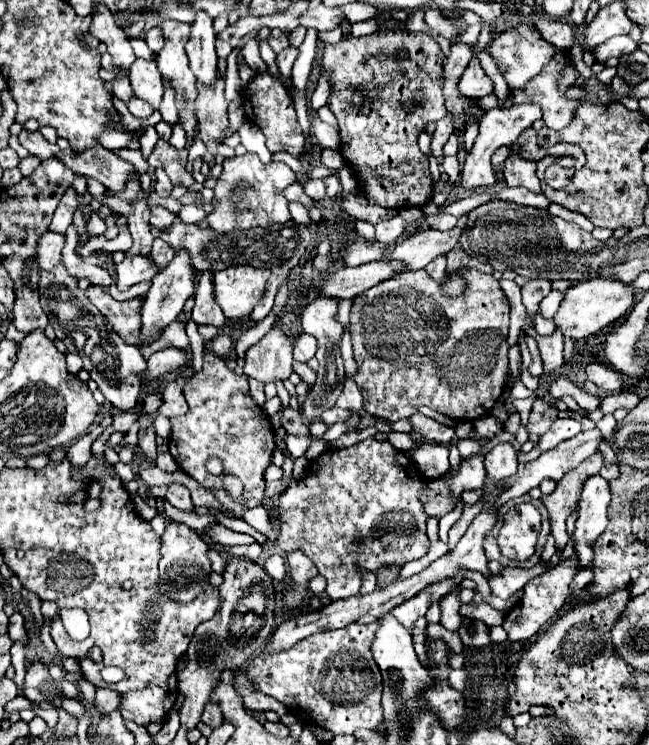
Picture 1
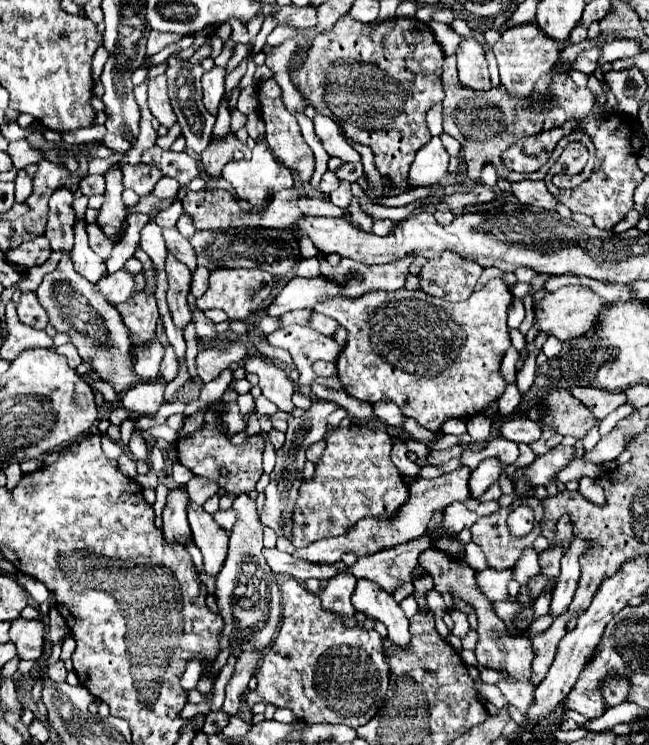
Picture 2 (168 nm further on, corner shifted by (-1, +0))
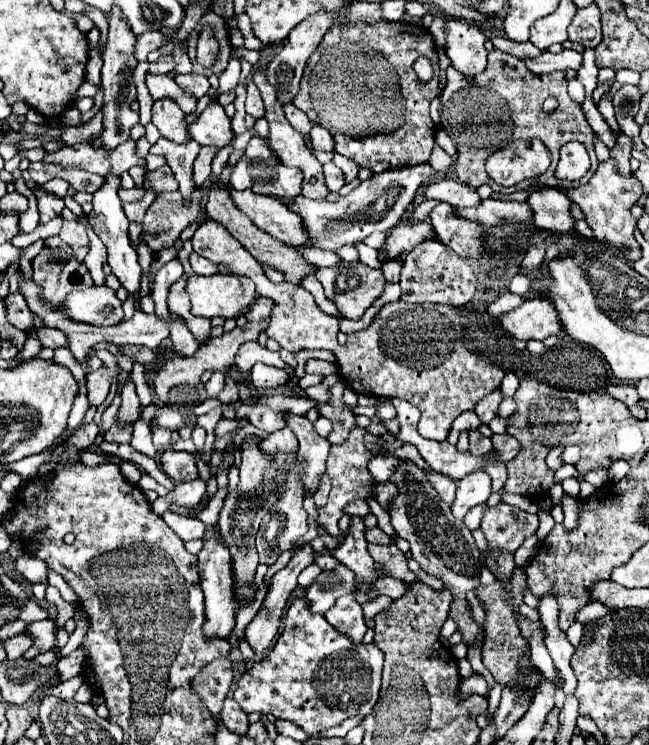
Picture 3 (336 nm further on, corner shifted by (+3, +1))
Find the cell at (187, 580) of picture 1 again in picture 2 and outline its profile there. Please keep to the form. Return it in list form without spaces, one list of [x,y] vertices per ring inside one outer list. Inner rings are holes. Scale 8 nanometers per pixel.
[[[176,486],[168,492],[168,502],[164,508],[164,536],[170,542],[186,542],[190,538],[190,526],[186,518],[186,506],[190,504],[184,486]]]

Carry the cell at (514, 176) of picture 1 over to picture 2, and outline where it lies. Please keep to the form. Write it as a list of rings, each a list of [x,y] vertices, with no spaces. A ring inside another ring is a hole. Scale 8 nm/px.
[[[532,180],[516,182],[516,184],[512,184],[512,194],[522,204],[538,206],[538,208],[552,210],[552,212],[556,210],[556,204],[558,204],[542,180],[538,180],[538,182],[532,182]]]

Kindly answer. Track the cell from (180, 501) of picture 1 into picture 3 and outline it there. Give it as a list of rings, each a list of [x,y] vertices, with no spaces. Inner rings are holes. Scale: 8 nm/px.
[[[210,537],[204,539],[202,551],[198,553],[198,571],[202,579],[202,591],[206,599],[206,637],[222,637],[228,639],[234,627],[236,617],[236,605],[234,605],[234,593],[230,593],[230,553],[226,545],[220,543],[220,539]]]

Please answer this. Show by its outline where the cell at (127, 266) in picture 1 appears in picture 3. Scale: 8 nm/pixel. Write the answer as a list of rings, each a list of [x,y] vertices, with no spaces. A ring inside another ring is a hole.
[[[106,285],[74,291],[62,305],[66,305],[70,319],[88,325],[116,325],[124,317],[122,301],[116,297],[116,291]]]

